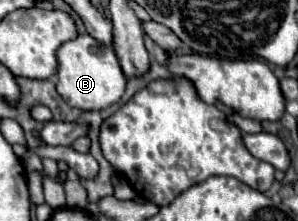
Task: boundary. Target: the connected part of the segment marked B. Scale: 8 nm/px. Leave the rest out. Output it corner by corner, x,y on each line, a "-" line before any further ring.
80,35
78,39
64,43
58,49
58,63
60,67
56,73
58,77
56,87
62,99
66,99
66,103
70,103
72,107
78,107
84,111
100,111
118,103
120,97
124,95
126,77
120,69
114,49
98,43
90,35

